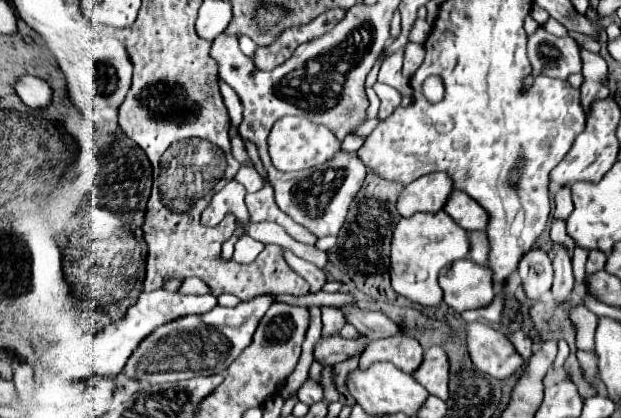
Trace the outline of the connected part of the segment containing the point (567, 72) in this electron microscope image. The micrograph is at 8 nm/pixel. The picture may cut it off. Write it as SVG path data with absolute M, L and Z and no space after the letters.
M542 27L528 37L528 59L534 75L568 79L572 73L582 71L578 43L572 37L554 37Z

